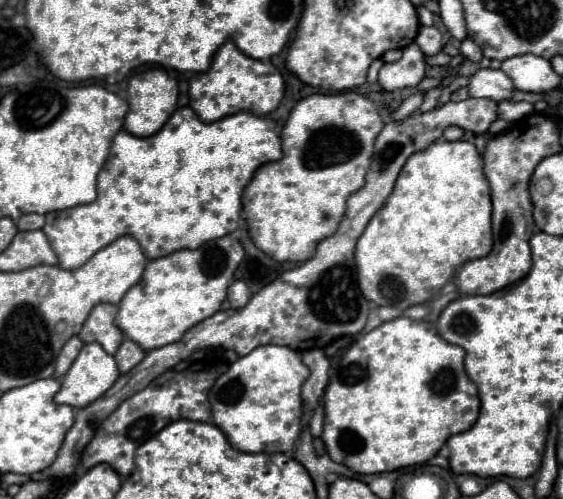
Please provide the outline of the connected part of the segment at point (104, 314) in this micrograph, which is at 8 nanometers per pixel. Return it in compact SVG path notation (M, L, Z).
M101 303L95 305L87 317L87 321L83 323L83 329L79 331L79 339L83 343L91 343L91 341L99 341L103 345L103 349L107 353L115 353L123 341L123 333L119 331L119 327L115 325L115 313L117 313L117 305L111 303Z

